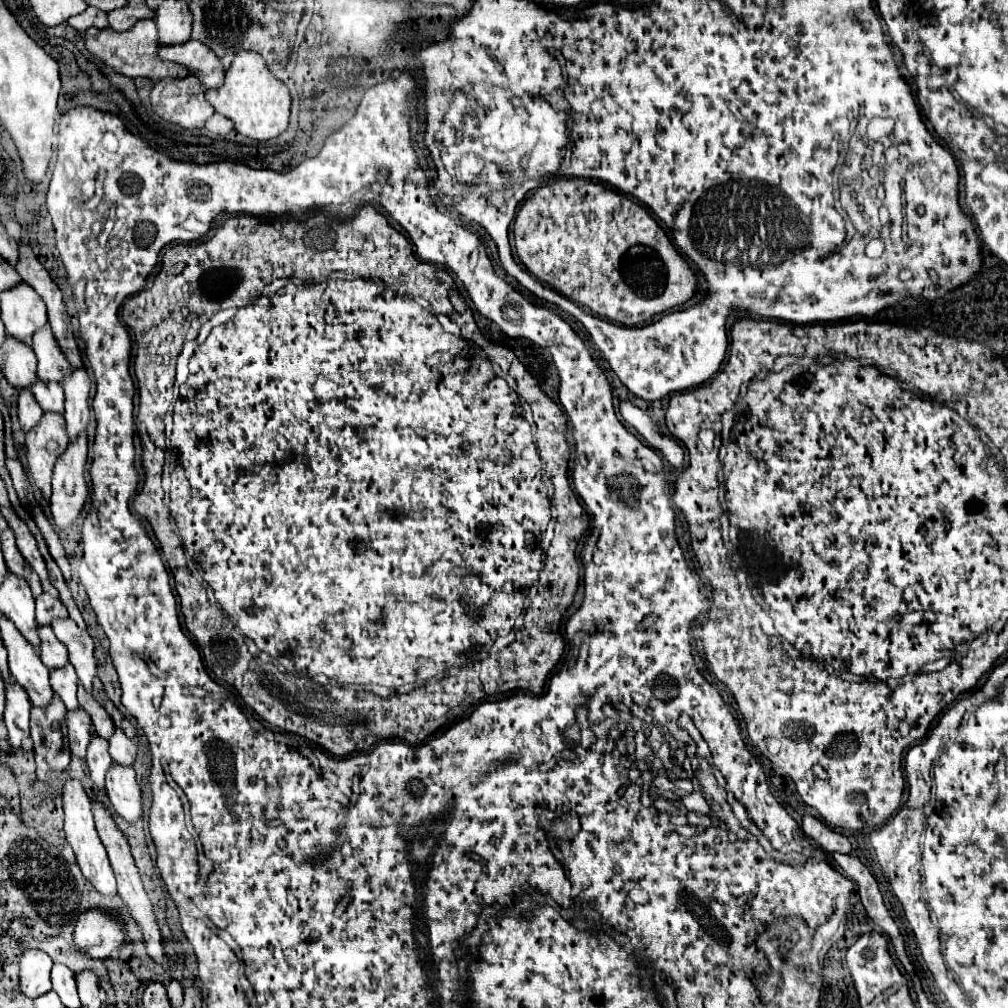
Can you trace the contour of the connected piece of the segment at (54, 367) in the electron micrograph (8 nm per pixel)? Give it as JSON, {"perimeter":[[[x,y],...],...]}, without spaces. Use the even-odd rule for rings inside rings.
{"perimeter":[[[45,326],[43,330],[39,330],[33,336],[33,352],[39,360],[37,366],[37,376],[41,382],[49,384],[49,382],[63,382],[63,378],[67,378],[71,374],[69,362],[63,356],[63,352],[59,350],[49,326]]]}

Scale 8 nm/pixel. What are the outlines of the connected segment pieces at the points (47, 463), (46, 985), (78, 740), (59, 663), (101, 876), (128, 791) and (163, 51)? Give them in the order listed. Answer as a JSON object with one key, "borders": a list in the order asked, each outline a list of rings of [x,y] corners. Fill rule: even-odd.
{"borders":[[[[43,414],[41,422],[27,434],[25,448],[27,448],[27,462],[29,462],[29,476],[43,492],[43,500],[49,502],[51,496],[51,474],[55,468],[57,458],[63,456],[67,450],[67,432],[65,432],[65,418],[59,414]]],[[[25,950],[23,956],[19,958],[19,988],[21,988],[21,992],[27,998],[37,998],[37,996],[47,994],[51,990],[51,980],[49,980],[51,968],[53,968],[53,960],[45,952],[41,952],[41,950]]],[[[81,708],[75,712],[67,712],[67,728],[69,728],[69,742],[71,742],[71,754],[75,758],[85,758],[87,746],[93,738],[93,726],[87,712]]],[[[39,626],[39,638],[41,638],[41,662],[49,668],[63,668],[69,660],[67,660],[67,648],[55,638],[51,626]]],[[[69,780],[63,786],[63,808],[65,808],[65,834],[67,834],[67,842],[71,844],[77,864],[83,872],[83,876],[87,878],[87,882],[91,882],[91,886],[105,898],[113,898],[117,894],[117,886],[115,886],[115,876],[105,852],[105,846],[101,844],[97,830],[95,830],[95,822],[93,822],[93,804],[87,798],[83,786],[77,780]]],[[[113,762],[107,772],[107,796],[113,804],[115,814],[119,814],[127,824],[137,824],[143,820],[141,788],[135,782],[133,768],[123,768]]],[[[197,40],[177,46],[161,46],[159,58],[185,66],[189,74],[195,74],[205,88],[219,88],[223,84],[223,66],[219,58]]]]}

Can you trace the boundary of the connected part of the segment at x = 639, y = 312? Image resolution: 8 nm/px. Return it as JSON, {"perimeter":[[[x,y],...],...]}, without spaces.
{"perimeter":[[[555,180],[539,188],[517,212],[513,236],[519,260],[537,280],[617,324],[635,326],[645,322],[655,314],[685,304],[697,290],[695,274],[649,212],[641,204],[593,180]]]}

